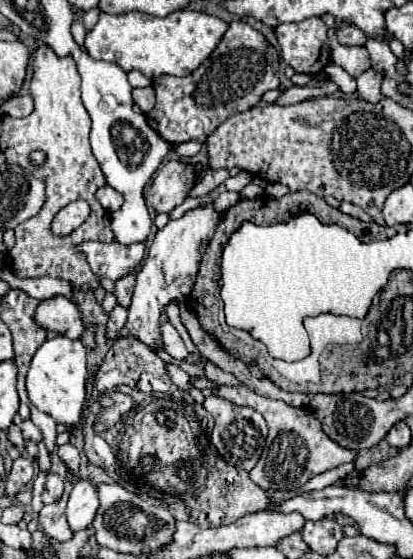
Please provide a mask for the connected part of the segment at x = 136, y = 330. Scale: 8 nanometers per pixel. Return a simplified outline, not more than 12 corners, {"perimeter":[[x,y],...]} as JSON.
{"perimeter":[[214,203],[158,229],[120,335],[162,347],[160,313],[186,301],[220,221]]}

